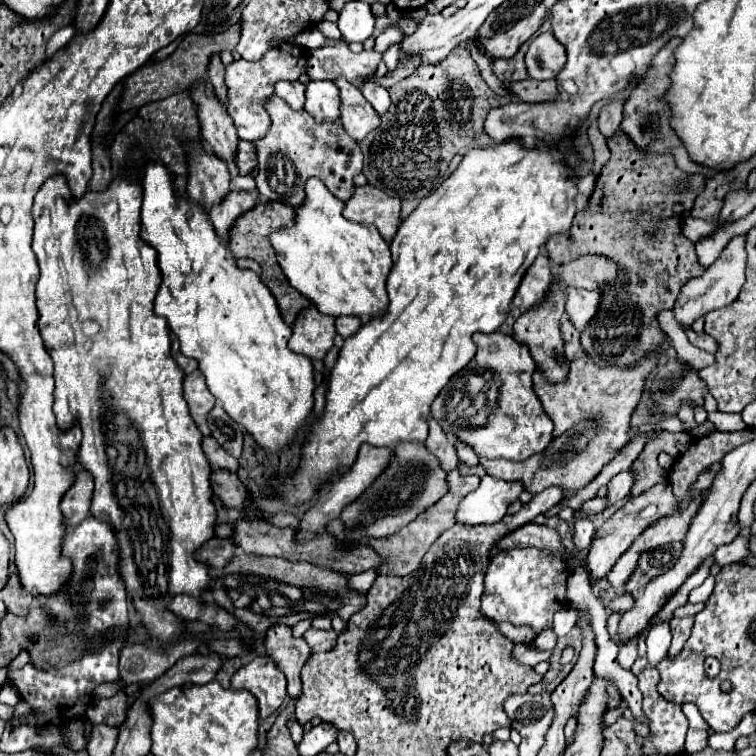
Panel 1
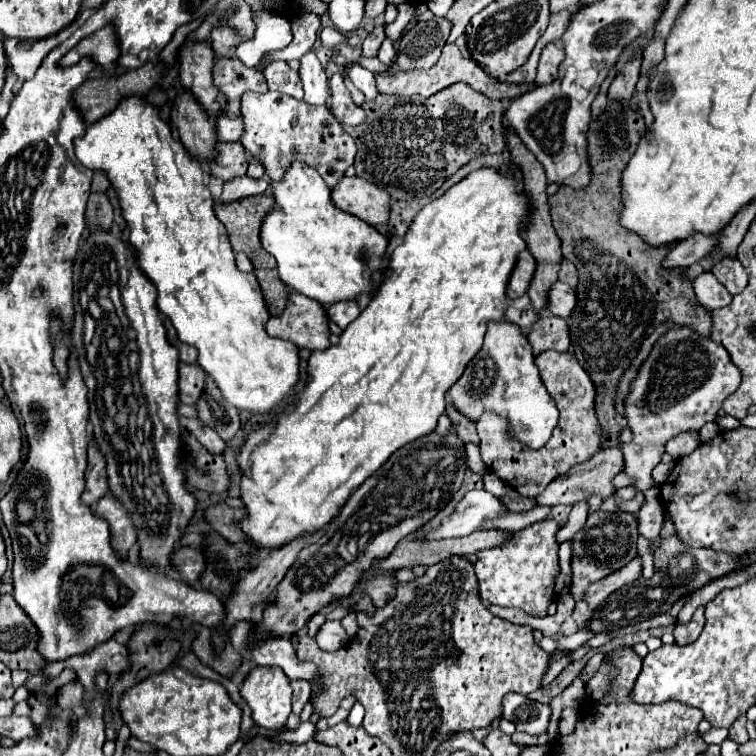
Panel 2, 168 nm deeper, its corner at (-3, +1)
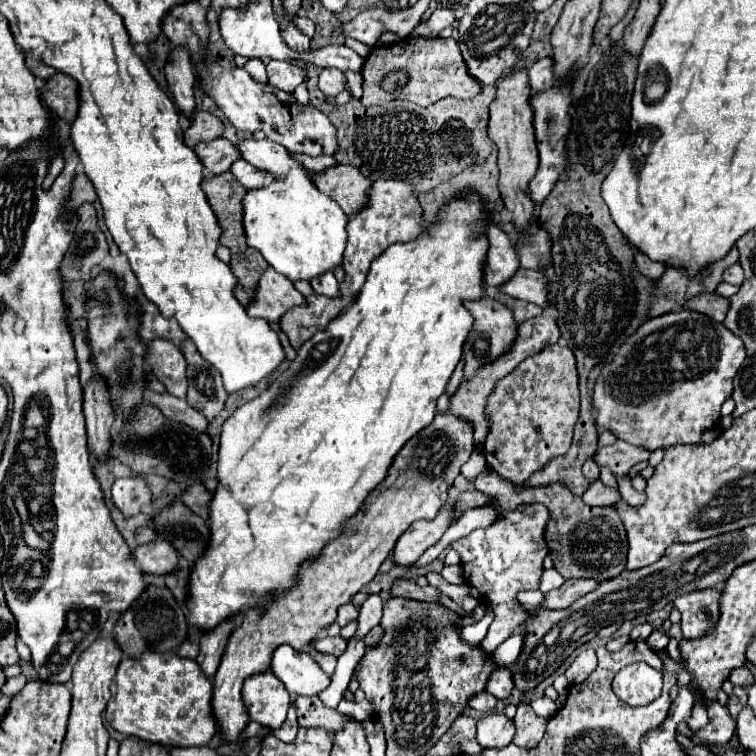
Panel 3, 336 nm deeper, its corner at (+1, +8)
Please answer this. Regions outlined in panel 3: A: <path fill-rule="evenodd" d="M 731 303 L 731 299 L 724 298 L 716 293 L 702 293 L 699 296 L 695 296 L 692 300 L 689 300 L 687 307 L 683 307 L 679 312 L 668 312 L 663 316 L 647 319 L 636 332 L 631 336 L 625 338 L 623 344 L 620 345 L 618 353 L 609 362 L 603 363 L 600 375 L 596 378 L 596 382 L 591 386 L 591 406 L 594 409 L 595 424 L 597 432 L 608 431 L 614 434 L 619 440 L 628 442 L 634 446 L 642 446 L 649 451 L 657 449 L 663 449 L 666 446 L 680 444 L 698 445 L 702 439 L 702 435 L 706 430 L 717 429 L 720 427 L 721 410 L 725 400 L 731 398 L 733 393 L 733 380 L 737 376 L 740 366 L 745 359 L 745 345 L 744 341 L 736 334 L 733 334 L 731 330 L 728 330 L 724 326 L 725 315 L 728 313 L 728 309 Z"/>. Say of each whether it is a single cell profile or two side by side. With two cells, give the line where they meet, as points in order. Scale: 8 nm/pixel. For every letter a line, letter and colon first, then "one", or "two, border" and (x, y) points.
A: two, border (687, 308), (700, 311), (715, 321), (722, 323)

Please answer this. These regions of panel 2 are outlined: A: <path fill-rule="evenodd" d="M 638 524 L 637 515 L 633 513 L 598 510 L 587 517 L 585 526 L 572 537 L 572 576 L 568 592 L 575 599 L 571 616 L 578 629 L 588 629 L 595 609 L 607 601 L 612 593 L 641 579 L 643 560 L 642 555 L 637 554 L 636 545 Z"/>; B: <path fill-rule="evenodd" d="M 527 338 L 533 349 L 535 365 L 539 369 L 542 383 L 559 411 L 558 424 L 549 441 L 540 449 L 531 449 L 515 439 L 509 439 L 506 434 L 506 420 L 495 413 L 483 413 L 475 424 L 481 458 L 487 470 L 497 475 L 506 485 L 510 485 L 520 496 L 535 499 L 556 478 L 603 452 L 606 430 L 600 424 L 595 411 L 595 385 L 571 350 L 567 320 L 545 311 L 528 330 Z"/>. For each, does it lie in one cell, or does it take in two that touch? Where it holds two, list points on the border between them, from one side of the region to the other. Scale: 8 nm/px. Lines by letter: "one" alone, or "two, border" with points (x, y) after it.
A: two, border (637, 554), (621, 568), (596, 580), (585, 590), (583, 598), (594, 609)
B: two, border (570, 350), (548, 349), (535, 355)

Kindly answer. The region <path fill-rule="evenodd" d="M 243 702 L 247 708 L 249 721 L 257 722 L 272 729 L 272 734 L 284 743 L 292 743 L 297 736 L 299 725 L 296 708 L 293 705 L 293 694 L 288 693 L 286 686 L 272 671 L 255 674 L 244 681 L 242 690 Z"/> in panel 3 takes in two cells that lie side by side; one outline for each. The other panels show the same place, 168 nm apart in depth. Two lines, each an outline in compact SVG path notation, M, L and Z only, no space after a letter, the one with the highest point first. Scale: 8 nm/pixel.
M272 671L245 680L242 696L249 721L272 731L285 722L290 705L293 705L293 694L288 693L284 683Z
M290 705L285 722L271 733L284 743L292 743L299 730L296 708Z

